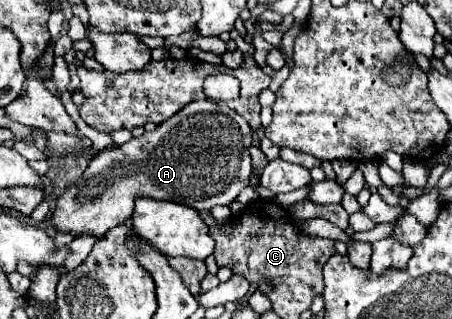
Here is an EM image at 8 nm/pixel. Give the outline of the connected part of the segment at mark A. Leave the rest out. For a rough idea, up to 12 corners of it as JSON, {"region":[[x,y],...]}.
{"region":[[213,100],[99,152],[57,198],[73,238],[141,196],[195,210],[251,186],[251,128]]}

